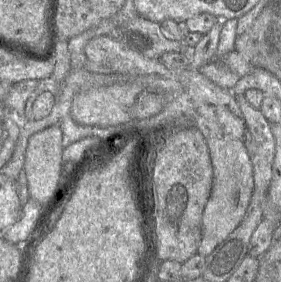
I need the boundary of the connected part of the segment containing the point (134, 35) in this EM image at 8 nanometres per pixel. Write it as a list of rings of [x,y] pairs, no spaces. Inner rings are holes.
[[[142,16],[118,25],[109,36],[149,58],[160,58],[167,52],[185,54],[189,57],[189,64],[193,58],[194,47],[189,47],[184,41],[167,38],[160,23]]]

